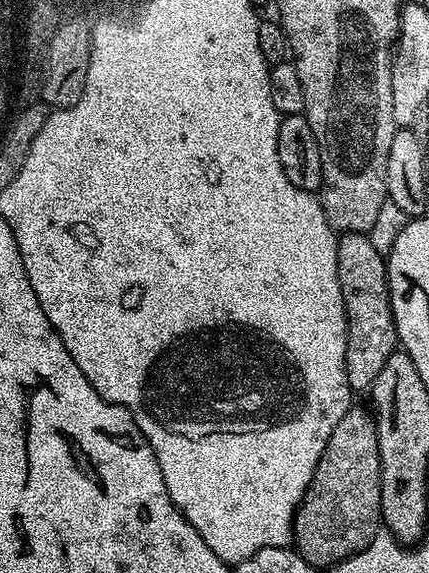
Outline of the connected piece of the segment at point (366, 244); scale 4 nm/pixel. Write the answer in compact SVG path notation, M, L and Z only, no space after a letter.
M364 233L340 234L337 242L337 270L339 287L343 291L345 318L347 319L347 355L345 370L347 383L355 391L372 390L383 363L398 352L397 328L389 298L389 271L387 257L377 250L372 236Z

